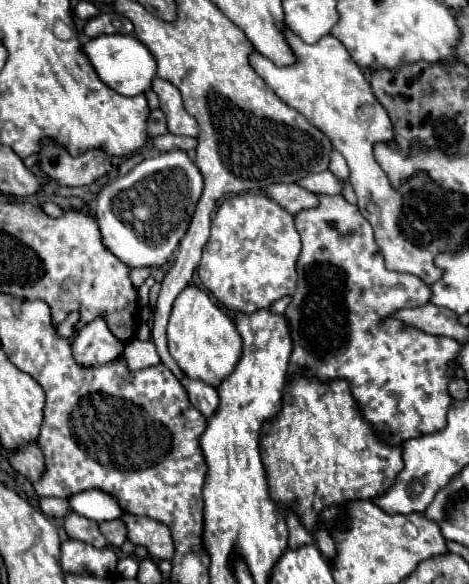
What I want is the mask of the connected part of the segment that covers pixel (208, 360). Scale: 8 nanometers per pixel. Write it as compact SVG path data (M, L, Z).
M187 286L173 304L167 326L167 344L173 360L189 378L201 380L213 388L219 388L221 382L231 376L243 354L243 340L235 322L195 286Z

